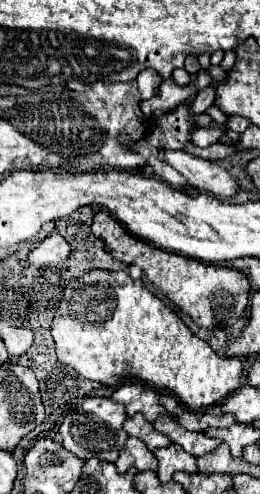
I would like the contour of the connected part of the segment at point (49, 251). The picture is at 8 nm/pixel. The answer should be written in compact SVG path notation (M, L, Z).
M53 232L47 238L43 238L31 252L29 262L35 266L49 266L49 264L61 264L69 258L69 242Z

